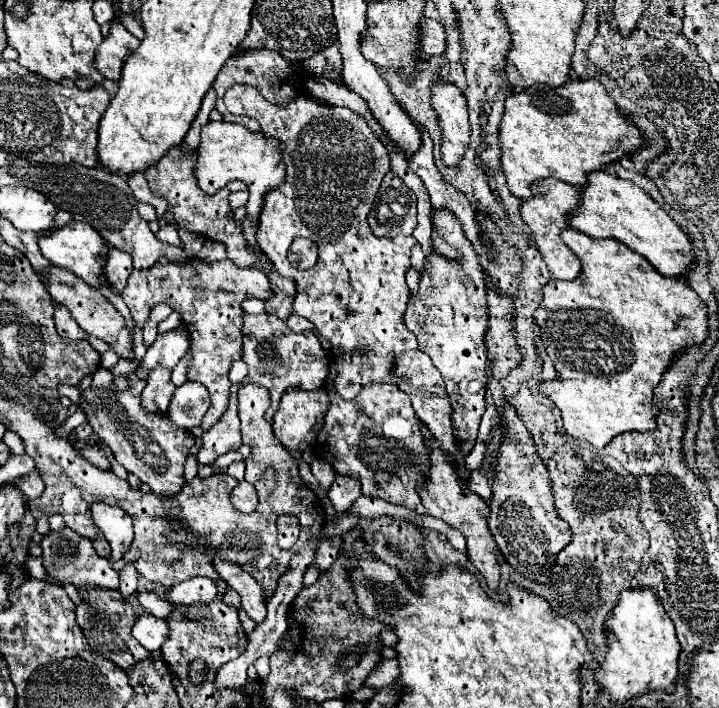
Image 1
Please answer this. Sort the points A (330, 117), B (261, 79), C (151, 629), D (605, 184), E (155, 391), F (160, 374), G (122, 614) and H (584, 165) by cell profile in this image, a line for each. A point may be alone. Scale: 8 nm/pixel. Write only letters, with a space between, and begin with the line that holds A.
A
B
C
D
E F
G
H

